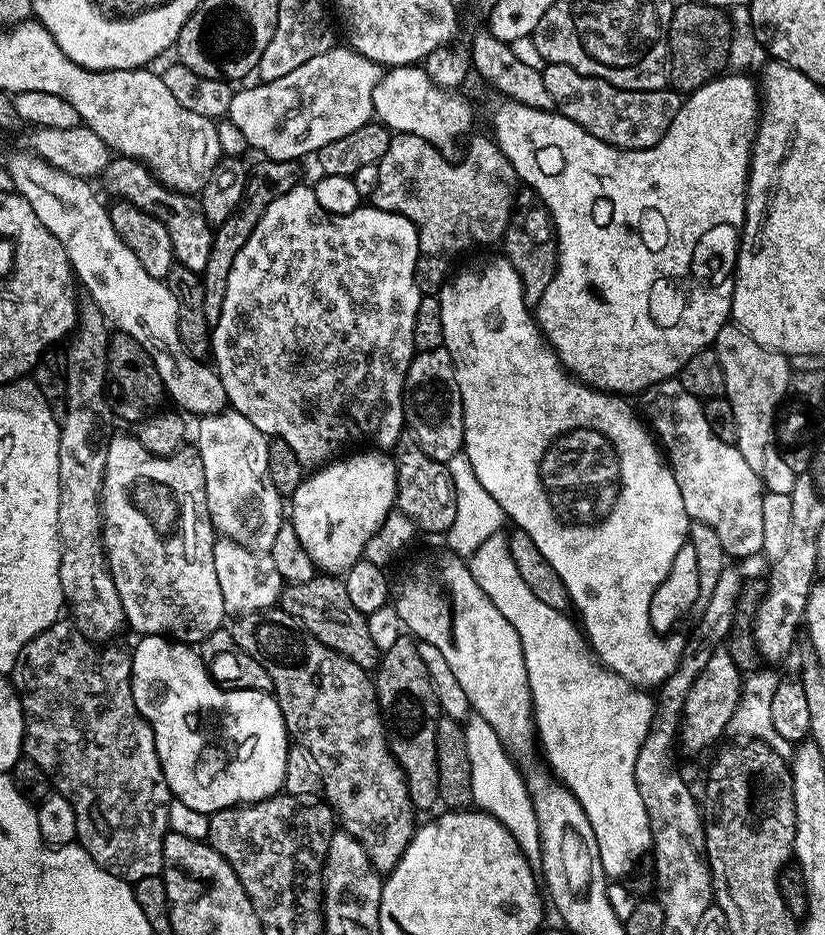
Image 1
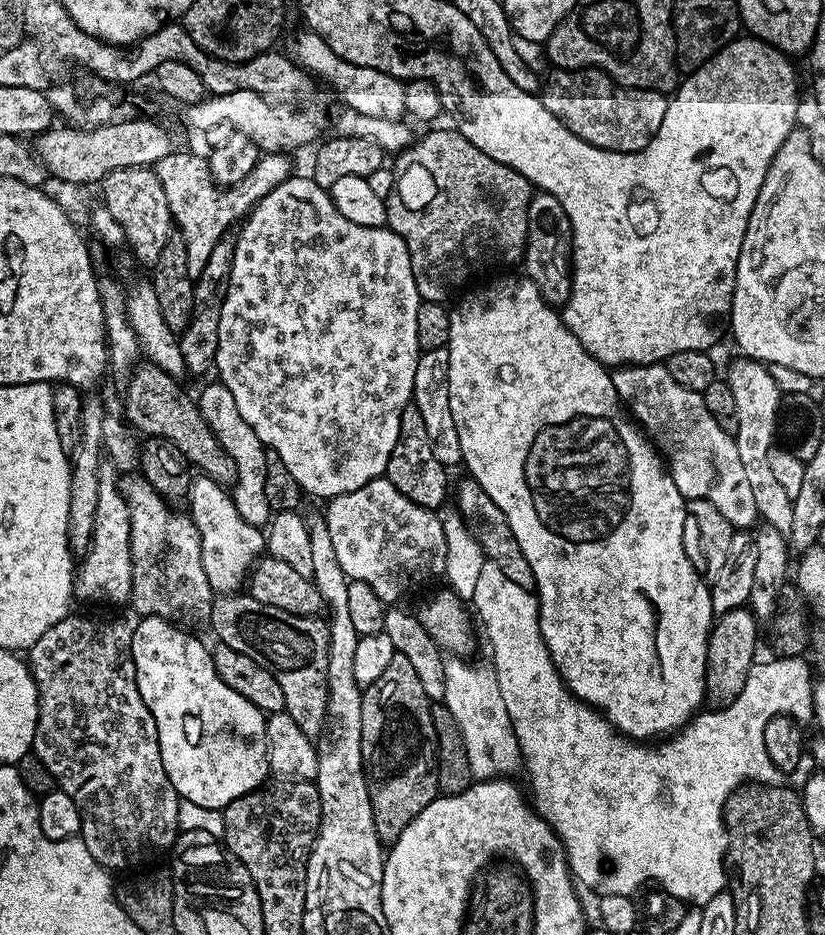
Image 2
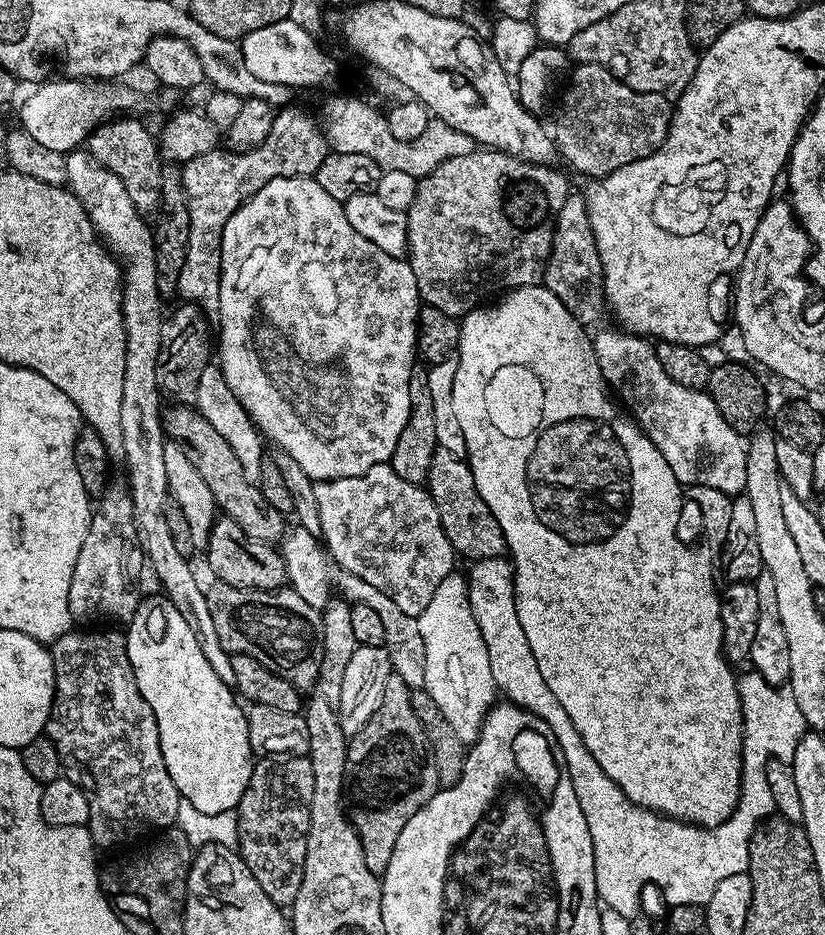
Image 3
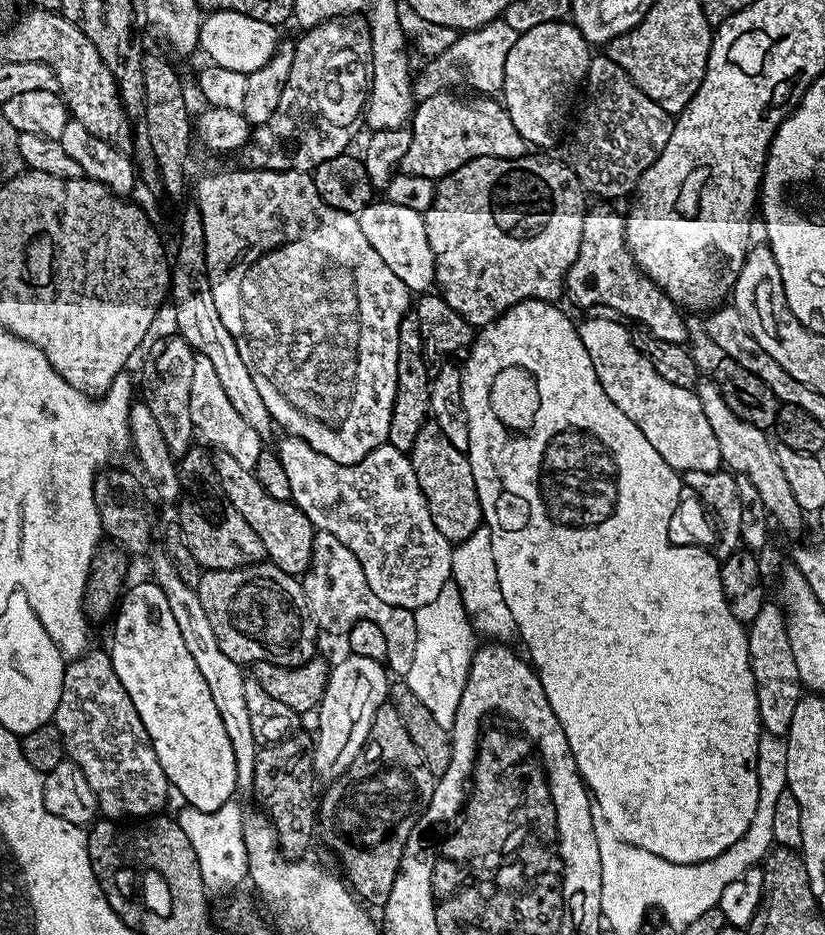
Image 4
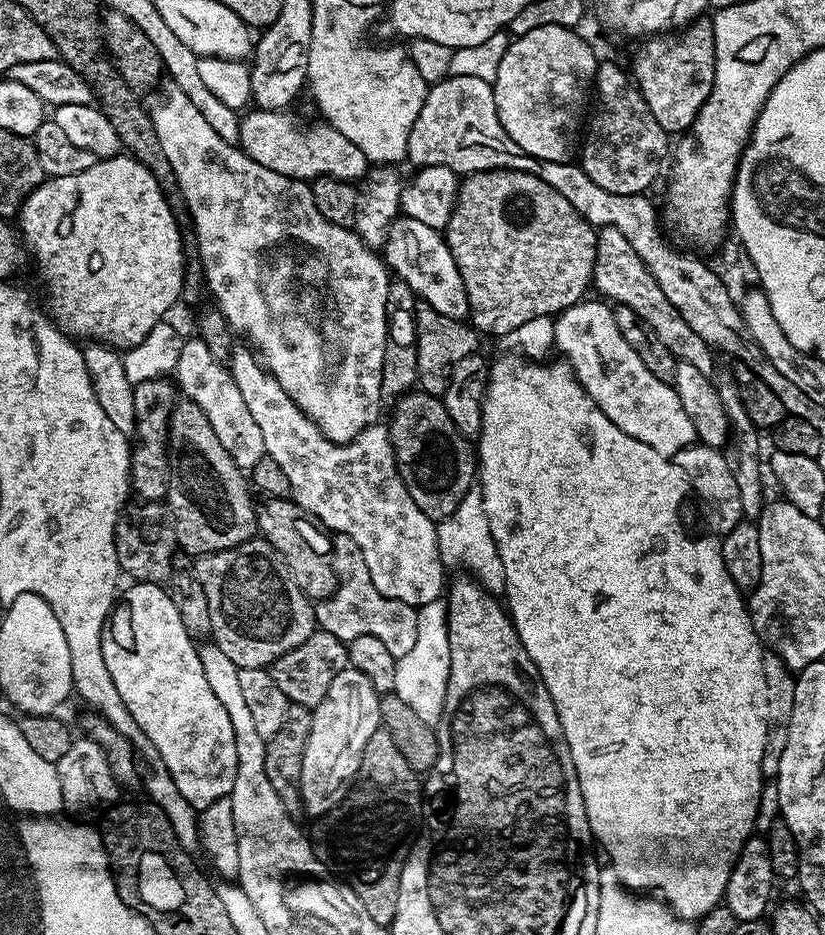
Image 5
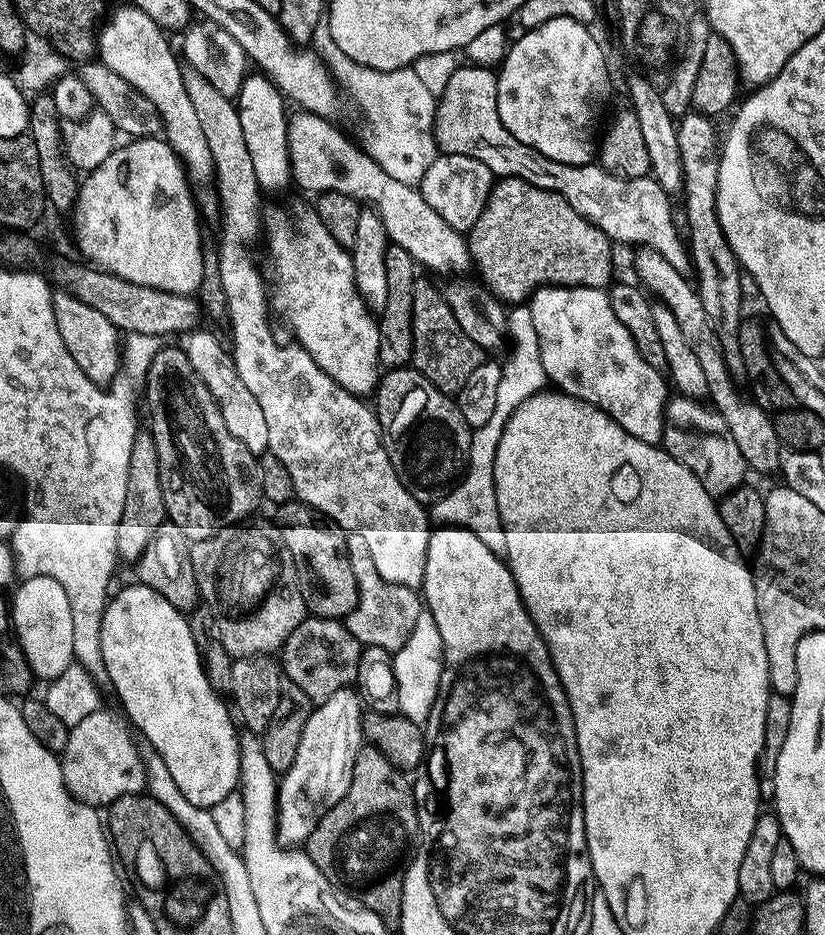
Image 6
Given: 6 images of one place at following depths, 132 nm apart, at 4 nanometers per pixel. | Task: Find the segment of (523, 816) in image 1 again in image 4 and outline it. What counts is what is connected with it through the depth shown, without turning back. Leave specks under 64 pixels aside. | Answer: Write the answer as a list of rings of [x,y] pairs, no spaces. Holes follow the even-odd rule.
[[[451,582],[442,586],[434,602],[426,602],[426,606],[415,609],[414,615],[418,646],[414,646],[414,662],[410,662],[406,683],[418,694],[422,706],[434,714],[438,726],[451,730],[470,674],[472,656],[478,647],[478,636],[462,606],[462,594]]]

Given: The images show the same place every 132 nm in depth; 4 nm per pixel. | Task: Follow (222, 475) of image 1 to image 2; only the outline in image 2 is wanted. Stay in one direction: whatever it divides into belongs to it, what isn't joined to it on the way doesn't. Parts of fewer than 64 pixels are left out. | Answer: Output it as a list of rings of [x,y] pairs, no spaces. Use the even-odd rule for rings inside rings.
[[[219,382],[208,384],[198,395],[198,407],[202,418],[214,430],[222,450],[230,458],[234,458],[236,467],[236,483],[231,485],[230,493],[238,514],[246,522],[257,526],[264,526],[269,523],[270,509],[266,498],[266,449],[264,443],[254,434],[250,422],[242,418],[238,406],[234,403],[234,394],[226,390],[226,386]]]

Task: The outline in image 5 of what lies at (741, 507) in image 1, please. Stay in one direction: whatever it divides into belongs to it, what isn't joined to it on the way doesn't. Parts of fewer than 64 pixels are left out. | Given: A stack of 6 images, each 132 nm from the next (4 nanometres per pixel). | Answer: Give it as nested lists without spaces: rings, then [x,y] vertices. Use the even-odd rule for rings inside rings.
[[[582,299],[579,304],[570,306],[555,317],[555,347],[561,348],[565,358],[572,363],[572,368],[576,371],[575,383],[584,387],[593,404],[602,410],[602,414],[606,414],[606,418],[614,426],[620,427],[639,442],[644,442],[654,450],[658,450],[658,454],[669,458],[675,457],[678,450],[689,447],[696,440],[694,422],[690,422],[675,387],[654,378],[654,374],[646,370],[642,358],[638,358],[638,354],[630,346],[630,342],[622,338],[622,330],[618,330],[618,322],[614,322],[612,317],[612,308],[599,299],[596,299],[597,301],[590,299]]]

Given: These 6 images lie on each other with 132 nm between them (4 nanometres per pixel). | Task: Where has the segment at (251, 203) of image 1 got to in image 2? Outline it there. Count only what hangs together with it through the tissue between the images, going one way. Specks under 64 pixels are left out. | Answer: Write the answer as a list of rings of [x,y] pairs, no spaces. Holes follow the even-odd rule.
[[[229,234],[223,236],[210,253],[202,274],[194,277],[194,306],[190,314],[190,322],[179,333],[180,353],[185,369],[189,373],[200,376],[213,367],[218,350],[218,322],[222,318],[222,302],[226,298],[226,290],[230,282],[230,266],[234,262],[234,250],[237,237]]]

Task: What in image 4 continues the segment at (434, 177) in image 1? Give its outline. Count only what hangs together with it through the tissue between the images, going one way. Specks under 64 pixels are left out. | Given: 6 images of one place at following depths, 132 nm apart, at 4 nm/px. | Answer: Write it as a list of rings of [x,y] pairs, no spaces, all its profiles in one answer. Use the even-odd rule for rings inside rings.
[[[525,154],[520,158],[494,158],[493,156],[483,156],[474,158],[466,162],[458,170],[446,175],[435,183],[435,201],[431,208],[423,213],[424,225],[426,226],[426,236],[429,239],[431,252],[435,255],[435,278],[436,288],[439,295],[455,313],[466,323],[475,329],[482,329],[492,322],[497,315],[506,309],[513,308],[514,305],[521,304],[526,300],[546,301],[557,303],[565,293],[564,279],[568,275],[570,266],[577,258],[578,248],[582,238],[582,218],[588,209],[586,202],[586,190],[571,165],[563,165],[560,161],[552,158],[544,158],[542,154]]]

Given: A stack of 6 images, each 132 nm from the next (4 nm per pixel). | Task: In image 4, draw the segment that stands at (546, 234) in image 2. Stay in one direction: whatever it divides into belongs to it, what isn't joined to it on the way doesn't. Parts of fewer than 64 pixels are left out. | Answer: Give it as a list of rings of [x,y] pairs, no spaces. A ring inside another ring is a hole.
[[[596,202],[596,205],[593,203],[584,213],[581,245],[577,258],[564,279],[567,299],[572,299],[580,308],[607,310],[625,321],[637,320],[644,324],[640,326],[662,342],[684,344],[688,336],[685,313],[650,277],[640,271],[626,242],[625,217],[621,213],[619,216],[612,208],[615,207],[611,203]]]

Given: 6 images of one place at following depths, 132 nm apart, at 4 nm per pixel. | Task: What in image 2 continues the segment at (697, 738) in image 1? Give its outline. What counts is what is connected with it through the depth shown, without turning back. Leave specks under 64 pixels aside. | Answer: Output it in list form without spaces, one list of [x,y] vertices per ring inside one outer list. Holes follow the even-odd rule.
[[[747,606],[715,617],[712,633],[708,636],[708,661],[704,675],[704,695],[709,705],[723,706],[742,694],[742,686],[746,686],[746,678],[757,659],[756,627],[756,615]]]

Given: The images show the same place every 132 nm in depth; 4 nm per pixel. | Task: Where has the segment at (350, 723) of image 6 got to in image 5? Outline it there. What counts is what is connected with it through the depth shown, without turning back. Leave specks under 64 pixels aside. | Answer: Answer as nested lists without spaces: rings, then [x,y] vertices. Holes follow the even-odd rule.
[[[349,666],[340,671],[338,678],[334,678],[334,682],[330,682],[330,690],[326,690],[326,698],[322,698],[322,702],[314,709],[306,750],[302,754],[300,775],[300,803],[303,811],[305,813],[308,811],[312,818],[324,816],[348,795],[350,785],[357,779],[366,742],[370,742],[370,734],[374,734],[381,727],[381,699],[381,693],[377,692],[370,678],[366,678],[366,674],[362,674],[357,668]]]

